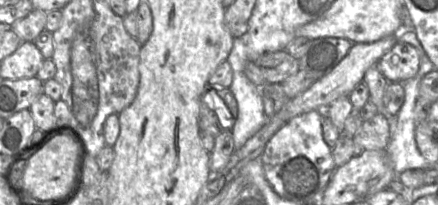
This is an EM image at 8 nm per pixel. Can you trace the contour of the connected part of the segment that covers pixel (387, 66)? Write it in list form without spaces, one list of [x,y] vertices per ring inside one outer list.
[[[397,42],[377,63],[377,68],[389,83],[404,83],[417,74],[420,57],[409,43]]]

